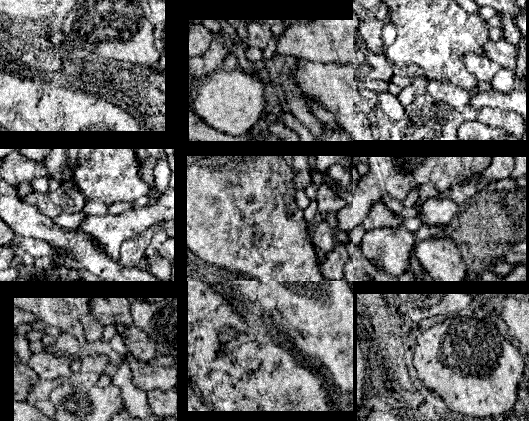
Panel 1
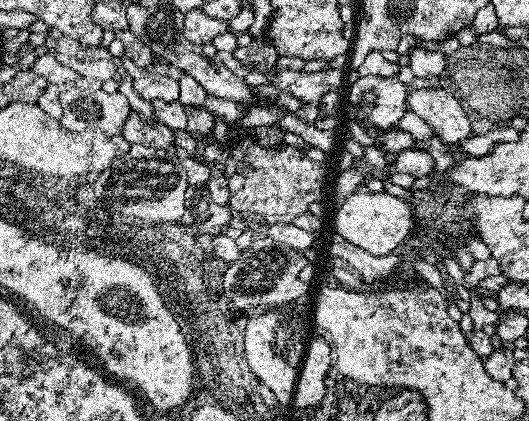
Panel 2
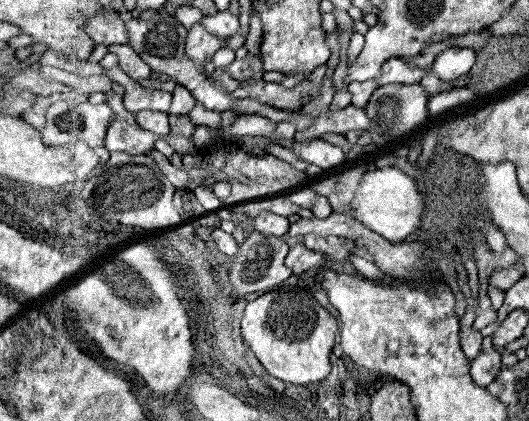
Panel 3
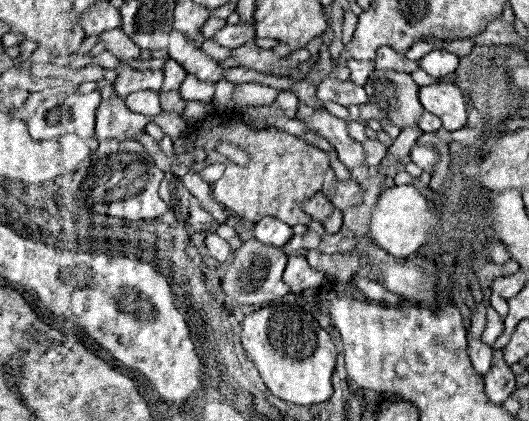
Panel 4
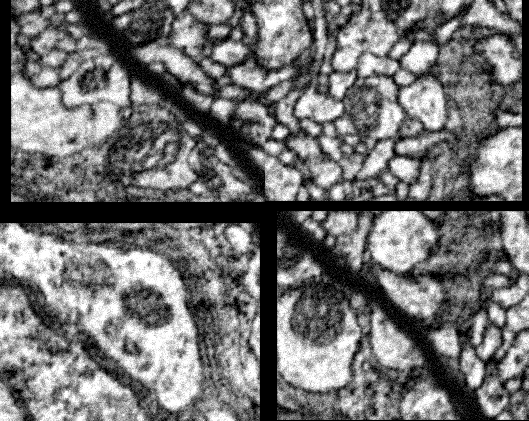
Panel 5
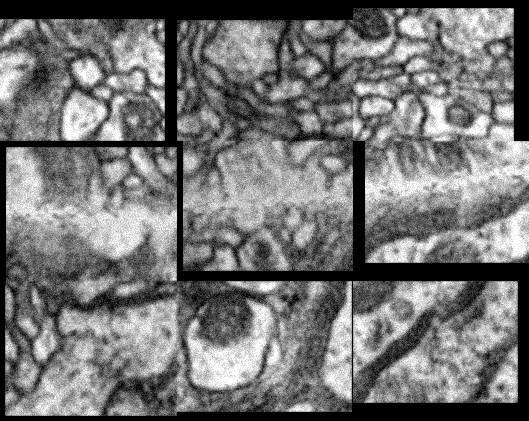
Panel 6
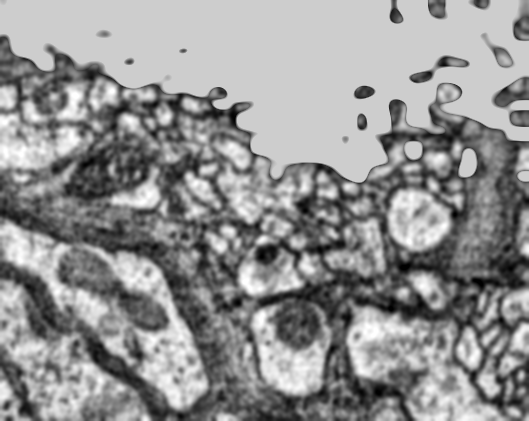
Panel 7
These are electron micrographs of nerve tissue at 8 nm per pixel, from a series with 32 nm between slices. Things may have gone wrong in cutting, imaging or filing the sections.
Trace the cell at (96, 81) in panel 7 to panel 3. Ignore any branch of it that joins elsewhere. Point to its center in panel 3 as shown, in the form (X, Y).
(126, 136)

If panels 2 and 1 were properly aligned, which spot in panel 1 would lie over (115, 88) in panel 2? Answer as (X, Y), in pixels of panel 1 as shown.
(110, 381)

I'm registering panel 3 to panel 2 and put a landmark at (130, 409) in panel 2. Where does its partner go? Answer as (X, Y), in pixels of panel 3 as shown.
(126, 393)

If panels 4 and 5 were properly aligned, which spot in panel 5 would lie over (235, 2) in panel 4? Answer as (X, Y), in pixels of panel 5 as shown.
(237, 18)

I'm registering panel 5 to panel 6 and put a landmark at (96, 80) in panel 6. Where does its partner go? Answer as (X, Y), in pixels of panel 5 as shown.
(410, 65)

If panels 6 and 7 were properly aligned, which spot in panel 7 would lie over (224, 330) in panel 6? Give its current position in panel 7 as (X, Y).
(296, 336)

